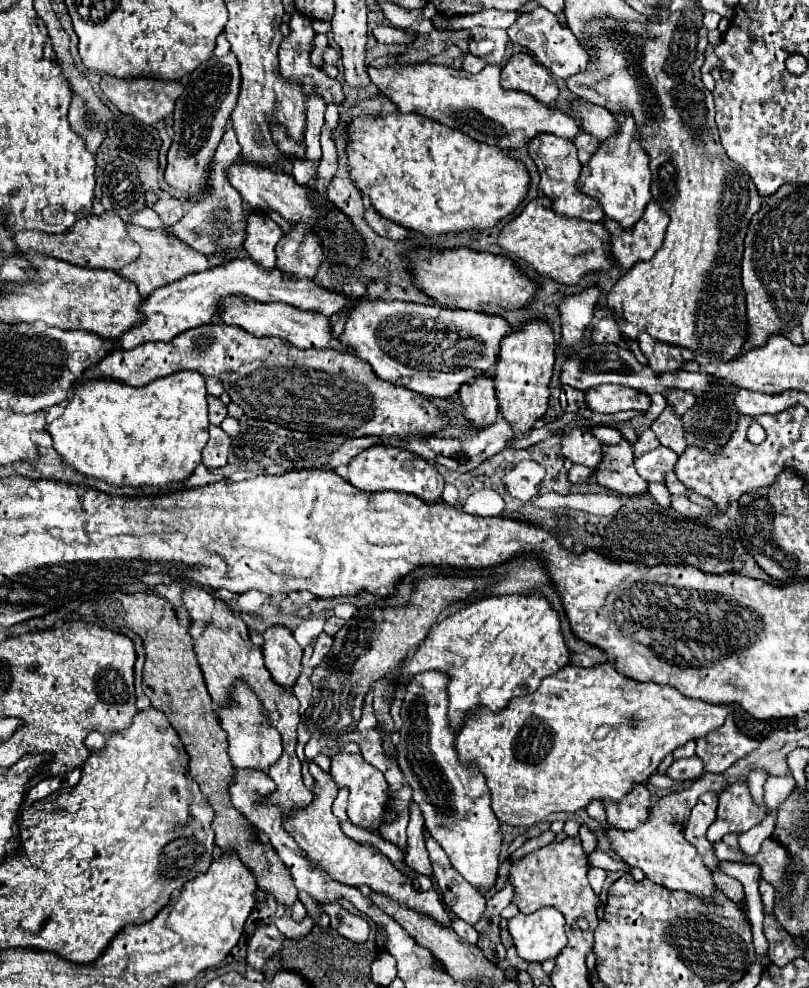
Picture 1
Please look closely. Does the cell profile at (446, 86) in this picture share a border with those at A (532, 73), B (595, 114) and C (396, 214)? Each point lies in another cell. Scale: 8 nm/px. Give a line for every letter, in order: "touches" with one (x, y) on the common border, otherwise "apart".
A: touches (521, 92)
B: touches (575, 119)
C: touches (454, 128)

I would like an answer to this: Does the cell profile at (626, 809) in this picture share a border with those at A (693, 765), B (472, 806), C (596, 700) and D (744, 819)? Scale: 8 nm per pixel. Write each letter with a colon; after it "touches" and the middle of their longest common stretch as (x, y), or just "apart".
A: apart
B: apart
C: touches (625, 795)
D: apart

